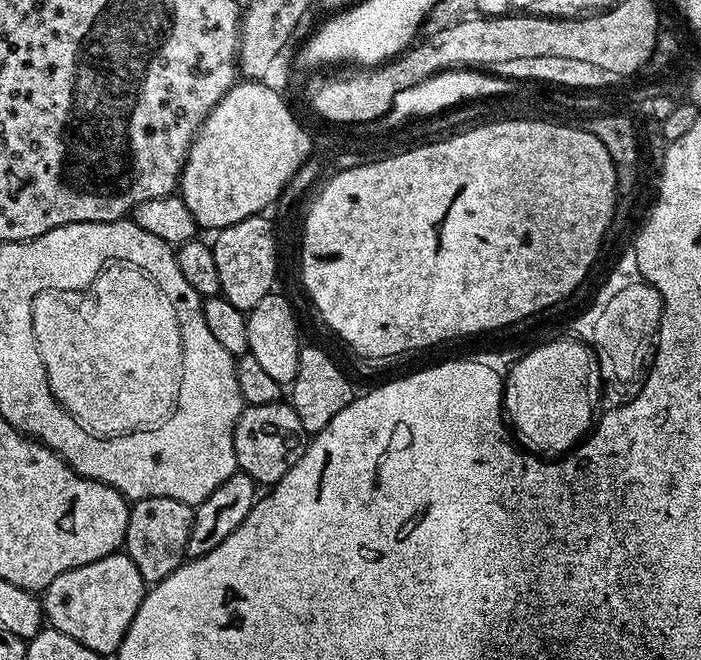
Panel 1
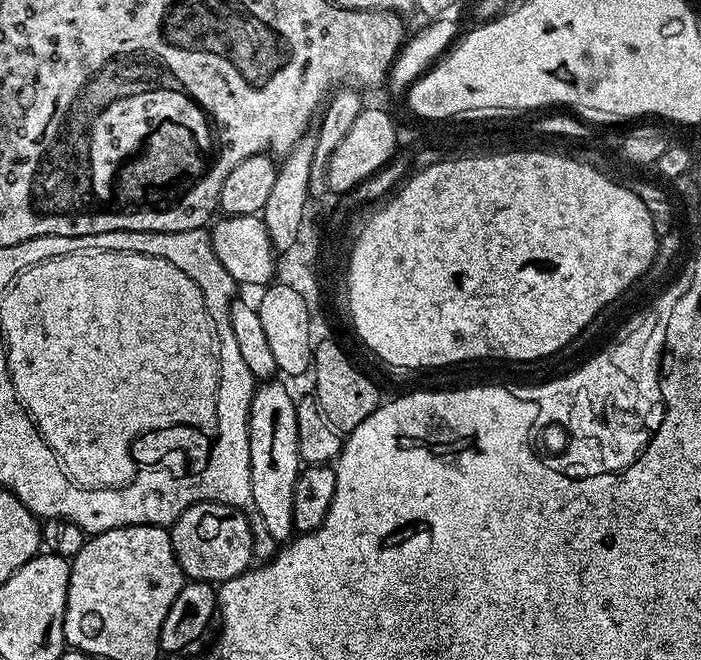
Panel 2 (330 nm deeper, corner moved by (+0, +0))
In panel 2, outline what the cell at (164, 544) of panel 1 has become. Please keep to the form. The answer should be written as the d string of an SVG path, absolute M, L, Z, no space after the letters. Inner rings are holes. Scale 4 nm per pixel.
M203 500L186 510L170 525L174 558L188 580L223 582L249 571L252 560L252 521L243 508Z

